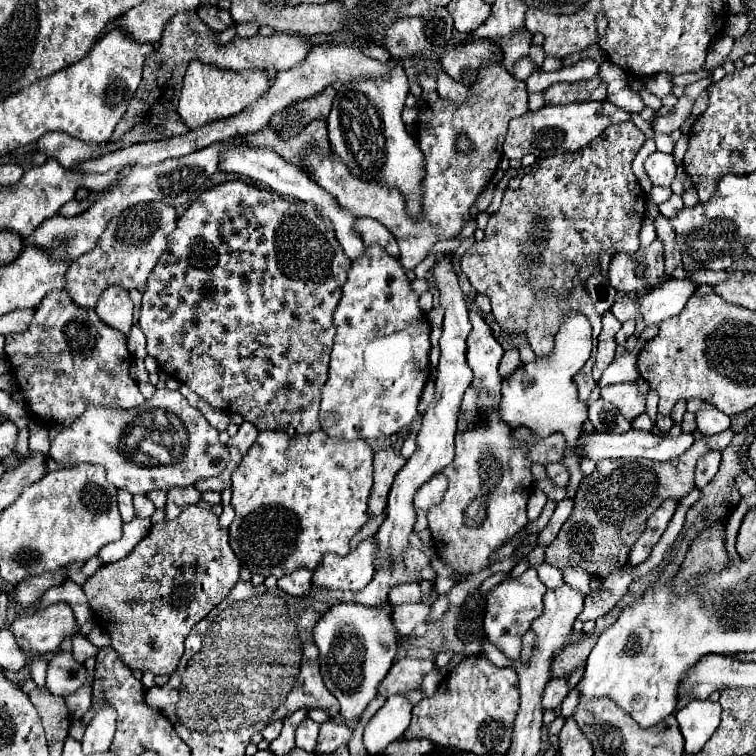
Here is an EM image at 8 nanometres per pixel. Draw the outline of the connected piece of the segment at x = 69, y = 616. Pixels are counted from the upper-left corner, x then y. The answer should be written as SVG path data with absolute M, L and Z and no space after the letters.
M54 603L44 611L20 615L10 631L22 651L46 655L58 651L62 639L76 633L76 619L68 603Z

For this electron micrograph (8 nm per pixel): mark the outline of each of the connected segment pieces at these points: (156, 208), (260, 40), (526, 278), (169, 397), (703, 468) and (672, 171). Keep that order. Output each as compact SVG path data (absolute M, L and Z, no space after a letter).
M140 203L132 205L122 215L114 217L104 235L100 237L96 249L78 257L68 269L66 291L80 307L96 307L98 297L110 285L124 289L144 291L146 279L160 255L166 251L166 237L176 229L176 211L166 203Z
M180 11L176 13L164 27L160 45L158 45L158 55L150 55L144 63L142 69L142 85L138 87L134 99L131 99L125 113L125 117L138 115L146 119L158 115L162 109L170 105L170 99L176 95L186 65L194 59L208 63L208 65L218 65L220 69L228 71L244 71L244 69L276 69L284 71L300 63L306 53L308 45L304 43L304 37L300 35L288 35L288 33L274 33L270 37L254 35L254 37L234 37L230 43L218 43L216 31L212 31L208 25L198 21L196 11Z
M632 121L610 125L606 133L580 151L542 159L536 171L522 177L518 191L506 189L500 209L488 221L484 239L474 243L460 259L460 267L468 275L472 287L490 297L492 315L504 331L518 335L526 333L528 313L540 289L552 291L558 299L566 299L572 287L586 289L588 277L600 269L596 265L600 263L602 249L610 255L634 255L638 251L638 233L646 215L648 197L632 173L632 161L644 139L644 133Z
M156 389L154 397L144 401L140 407L128 411L112 411L106 407L88 405L84 415L80 415L70 427L64 427L50 447L50 457L64 467L74 467L80 463L98 463L106 469L106 479L118 489L126 489L132 495L146 495L152 489L170 489L194 485L198 479L216 477L230 463L230 453L218 439L218 429L214 429L206 417L188 403L180 391Z
M708 451L696 465L696 485L704 489L716 475L720 465L720 451Z
M654 151L644 161L644 169L654 185L670 185L674 175L676 175L676 165L674 165L672 155L666 155L660 151Z

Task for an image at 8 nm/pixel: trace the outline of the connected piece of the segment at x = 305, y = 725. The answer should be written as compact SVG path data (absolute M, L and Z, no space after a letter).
M306 717L296 729L296 747L304 749L304 751L314 751L316 749L318 731L320 731L320 725L314 723L310 717Z

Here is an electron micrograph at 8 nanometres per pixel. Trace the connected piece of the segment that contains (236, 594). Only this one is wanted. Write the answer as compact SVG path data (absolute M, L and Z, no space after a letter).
M238 581L238 585L234 585L234 589L230 591L230 597L226 597L226 601L222 601L222 605L234 605L234 601L242 601L242 597L254 597L252 583Z

